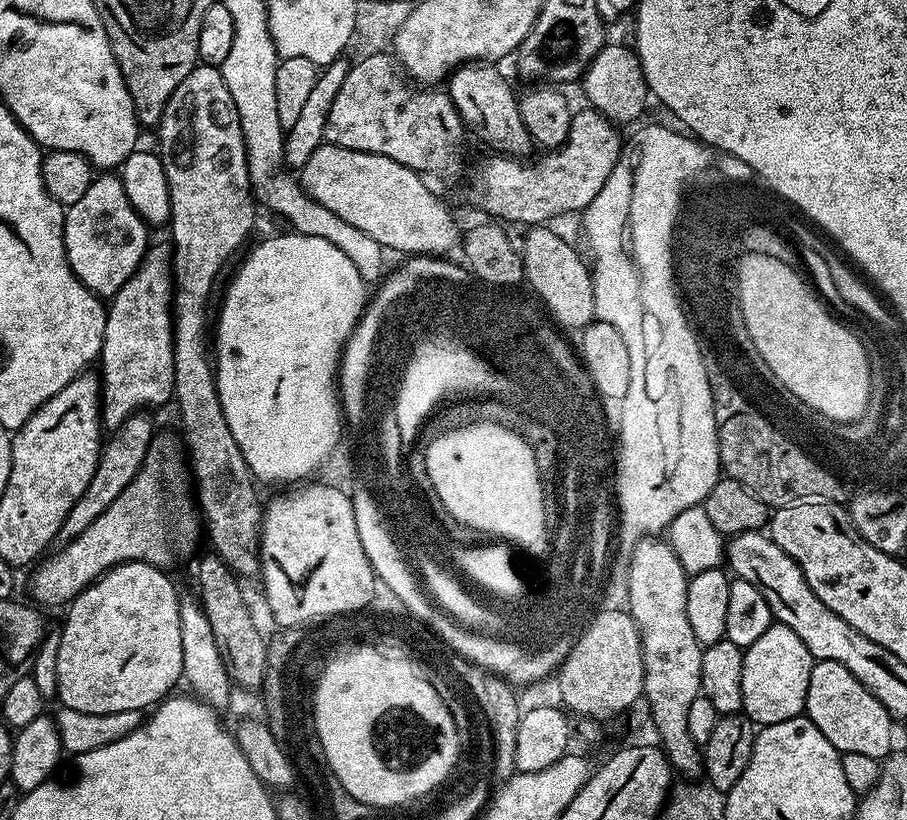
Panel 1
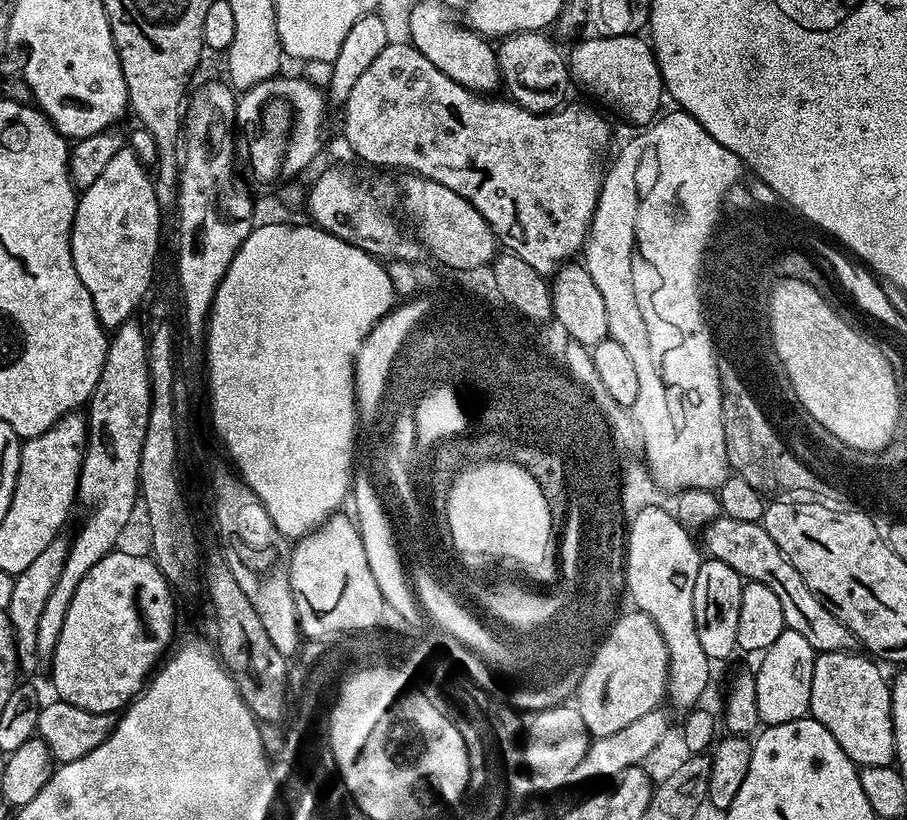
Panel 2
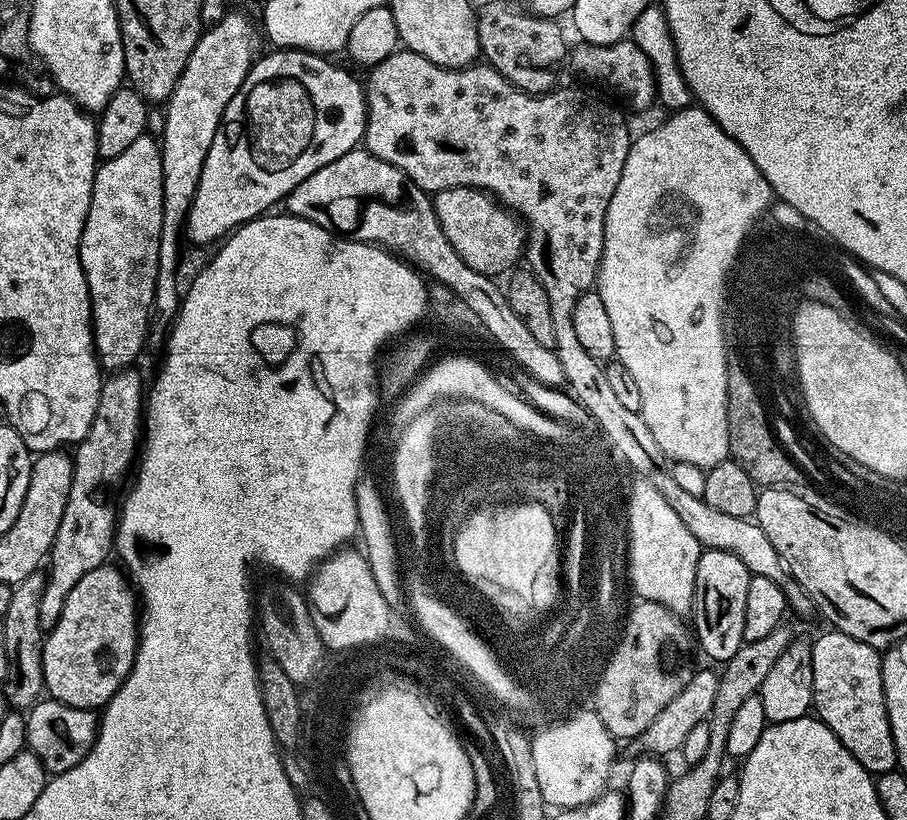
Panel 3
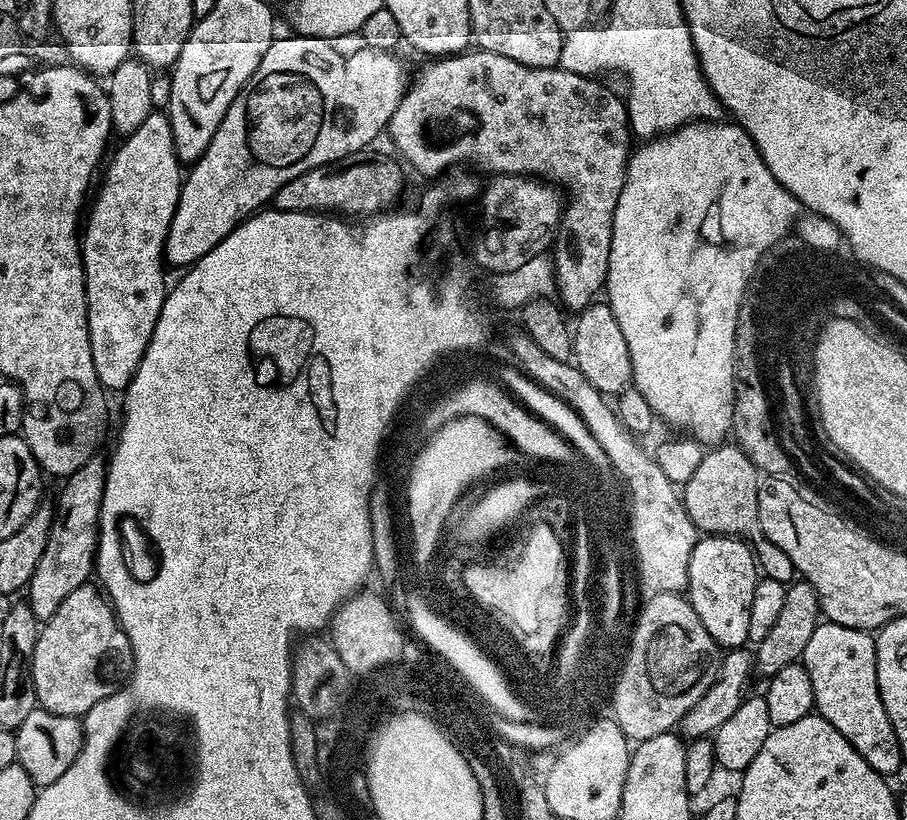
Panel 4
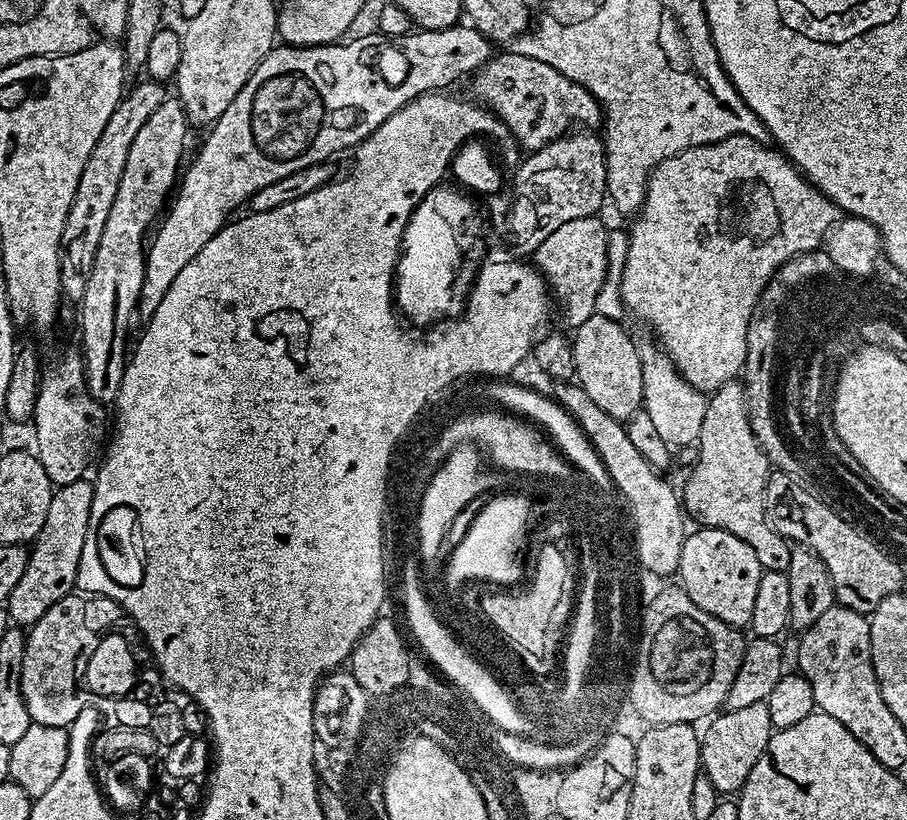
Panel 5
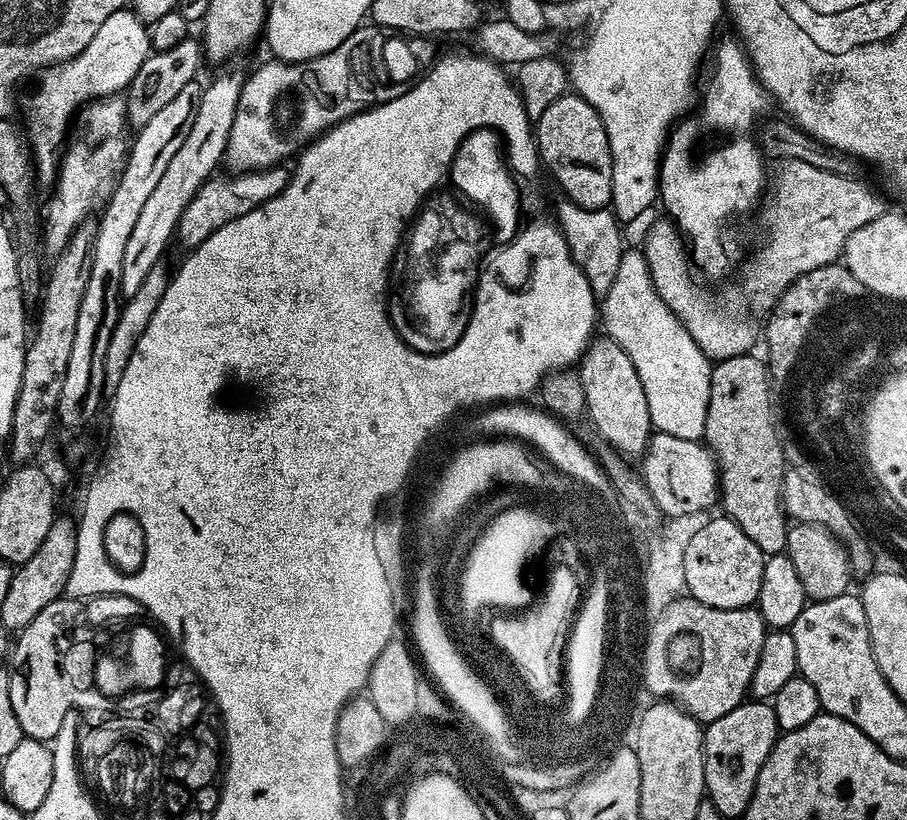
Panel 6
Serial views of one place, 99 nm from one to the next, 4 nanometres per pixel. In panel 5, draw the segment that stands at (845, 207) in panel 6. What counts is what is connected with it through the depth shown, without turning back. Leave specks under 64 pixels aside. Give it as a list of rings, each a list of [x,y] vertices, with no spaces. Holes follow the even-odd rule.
[[[734,136],[731,140],[717,144],[703,144],[701,148],[682,150],[674,154],[674,158],[666,158],[666,162],[652,171],[644,203],[631,221],[632,228],[627,229],[628,257],[620,283],[625,309],[631,315],[633,312],[642,323],[652,327],[653,334],[660,339],[658,344],[664,355],[680,371],[684,380],[690,382],[690,386],[697,388],[699,392],[711,394],[723,384],[735,381],[743,373],[747,352],[747,323],[750,322],[751,312],[770,282],[773,271],[795,255],[819,249],[824,243],[824,235],[836,219],[838,209],[834,201],[822,195],[805,176],[800,175],[799,168],[775,147],[760,144],[749,136]]]

